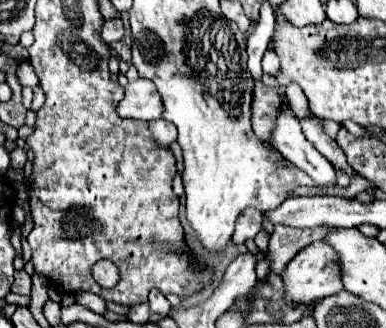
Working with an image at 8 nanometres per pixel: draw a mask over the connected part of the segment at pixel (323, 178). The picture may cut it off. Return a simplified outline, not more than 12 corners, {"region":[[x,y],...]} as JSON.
{"region":[[285,96],[271,146],[317,186],[335,182],[333,164],[305,140]]}

